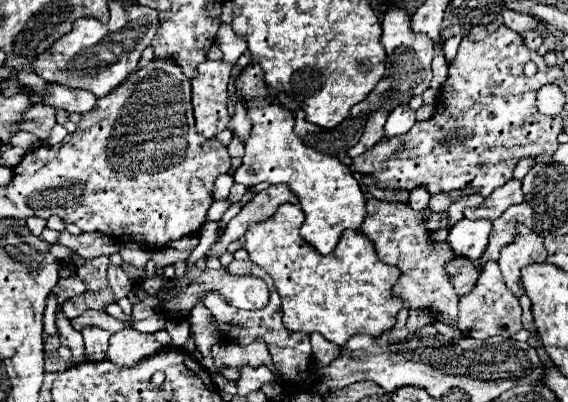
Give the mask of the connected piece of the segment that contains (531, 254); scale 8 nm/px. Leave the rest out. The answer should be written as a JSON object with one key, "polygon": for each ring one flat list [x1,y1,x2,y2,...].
{"polygon":[[518,224,516,228,516,240,512,244,506,244,500,250,500,270,506,286,514,292,514,296,520,296,522,282,520,282,520,270,532,262,544,262,546,260,546,248,544,239,534,234,524,224]]}

